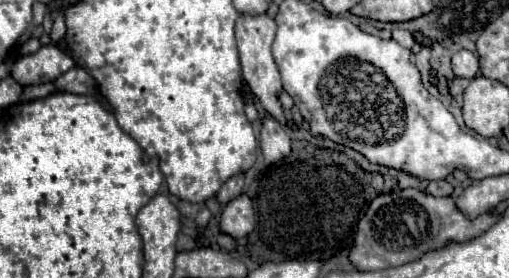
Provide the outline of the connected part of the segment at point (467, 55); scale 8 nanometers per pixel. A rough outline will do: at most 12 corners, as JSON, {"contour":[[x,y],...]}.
{"contour":[[470,50],[452,56],[452,70],[460,78],[474,78],[478,56]]}

